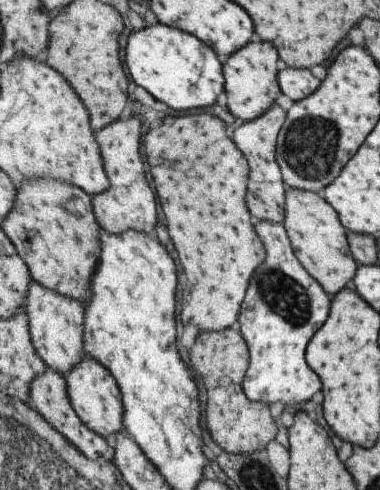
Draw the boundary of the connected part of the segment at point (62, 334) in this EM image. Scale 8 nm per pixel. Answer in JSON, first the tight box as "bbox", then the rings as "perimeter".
{"bbox":[23,279,85,377],"perimeter":[[[32,279],[23,311],[28,317],[30,338],[37,355],[45,362],[47,369],[64,377],[67,376],[85,355],[81,303],[71,301],[67,297],[61,297]]]}

